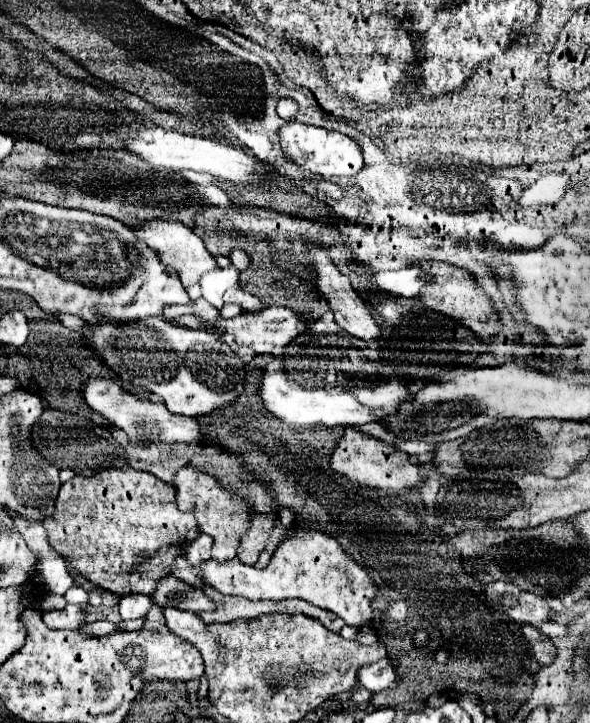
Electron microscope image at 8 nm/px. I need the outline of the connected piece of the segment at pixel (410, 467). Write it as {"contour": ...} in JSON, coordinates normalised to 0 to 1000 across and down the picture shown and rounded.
{"contour":[[[585,593],[568,627],[561,629],[561,646],[571,654],[581,654],[595,665],[608,665],[622,674],[649,676],[656,682],[680,682],[690,676],[707,676],[710,671],[720,668],[720,663],[714,663],[710,657],[714,643],[693,640],[693,629],[673,624],[666,615],[642,610],[632,602],[608,599],[602,593]]]}

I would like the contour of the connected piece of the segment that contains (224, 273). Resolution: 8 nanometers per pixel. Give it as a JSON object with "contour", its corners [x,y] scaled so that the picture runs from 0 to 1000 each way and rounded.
{"contour":[[[395,367],[381,372],[361,372],[337,386],[344,411],[368,427],[378,422],[378,405],[388,397],[398,397],[402,391],[405,391],[405,375]]]}

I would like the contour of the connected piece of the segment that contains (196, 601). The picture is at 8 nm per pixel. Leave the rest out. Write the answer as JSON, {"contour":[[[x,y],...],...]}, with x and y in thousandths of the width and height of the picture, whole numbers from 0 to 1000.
{"contour":[[[276,798],[269,804],[269,815],[256,823],[256,828],[269,840],[297,840],[307,845],[324,845],[324,848],[341,848],[341,845],[361,845],[364,834],[354,831],[341,815],[317,809],[297,798]]]}

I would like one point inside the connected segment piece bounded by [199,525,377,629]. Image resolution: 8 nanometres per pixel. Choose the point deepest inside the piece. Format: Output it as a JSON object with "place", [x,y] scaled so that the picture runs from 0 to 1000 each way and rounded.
{"place":[524,781]}

